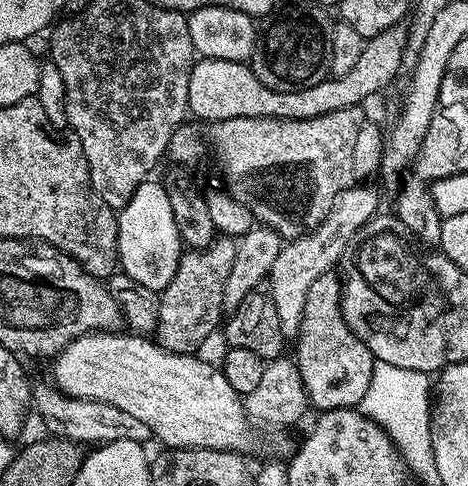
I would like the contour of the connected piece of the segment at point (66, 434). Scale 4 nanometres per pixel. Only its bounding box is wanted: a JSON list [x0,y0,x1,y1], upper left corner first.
[32,384,151,447]

